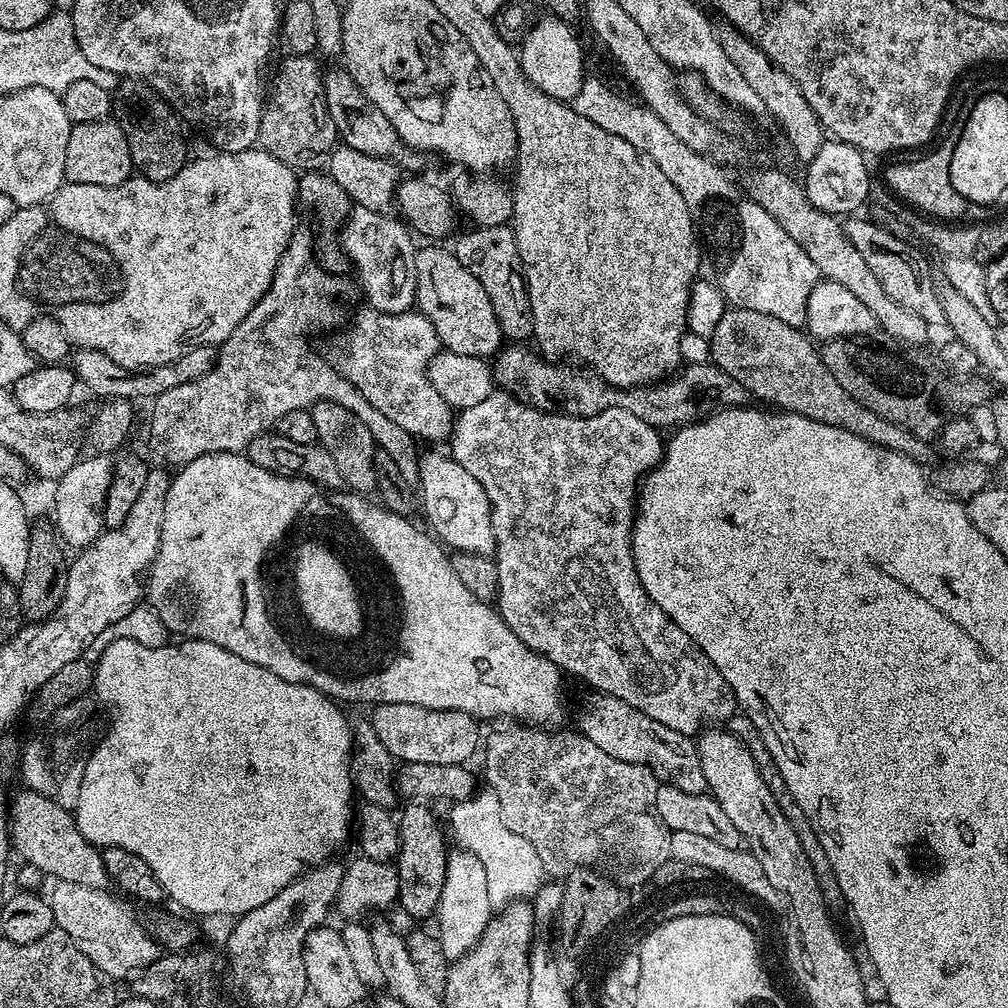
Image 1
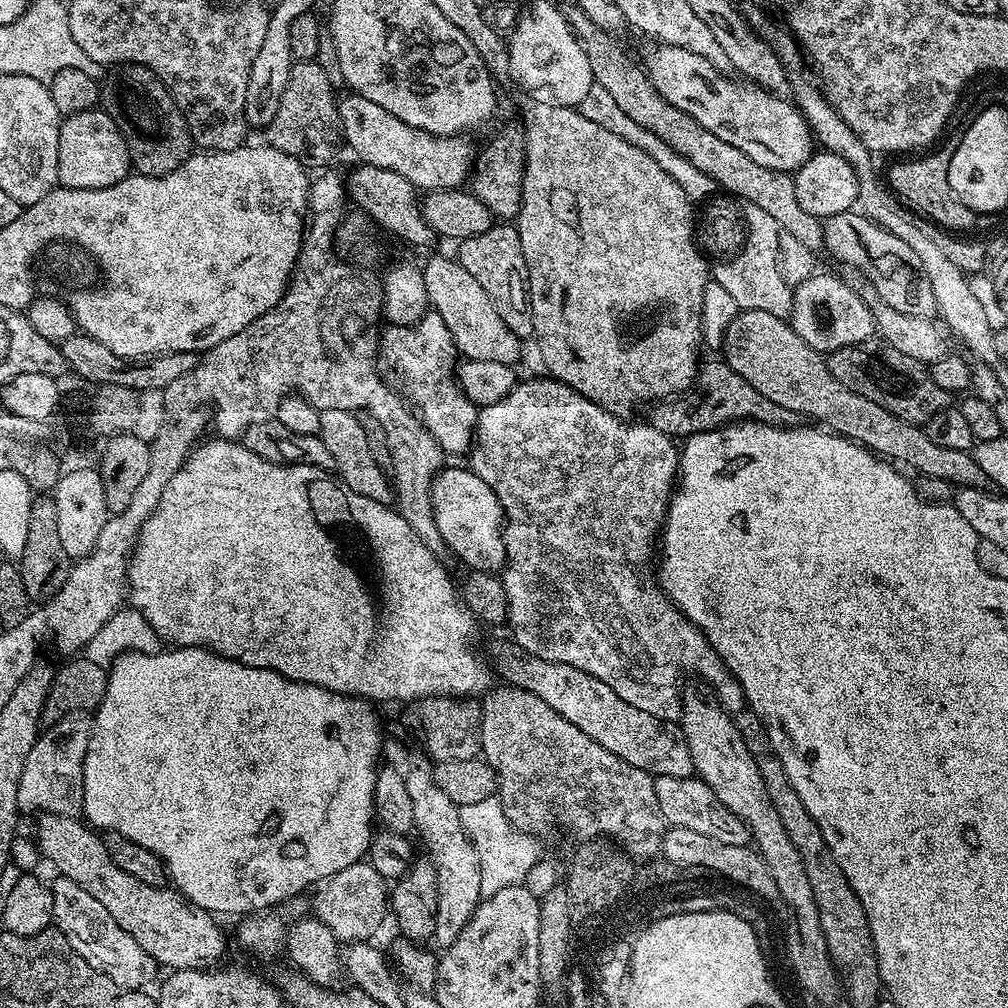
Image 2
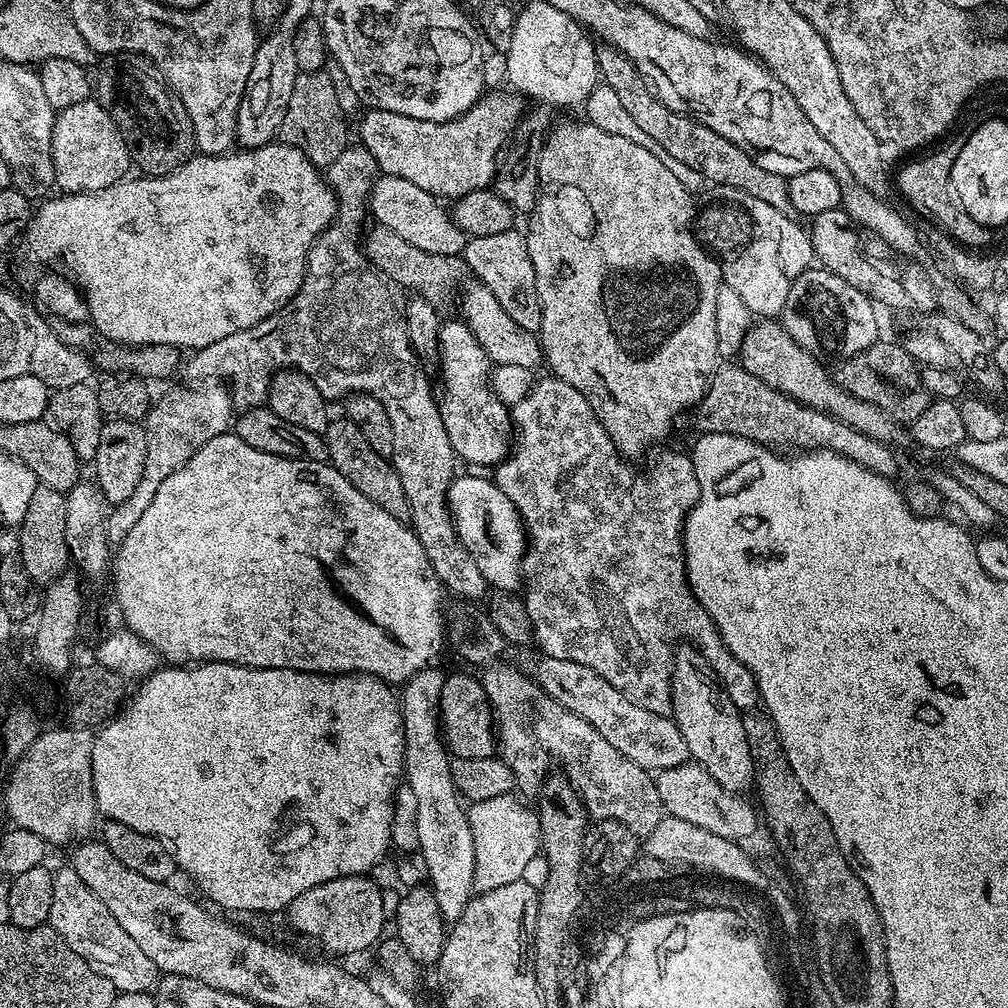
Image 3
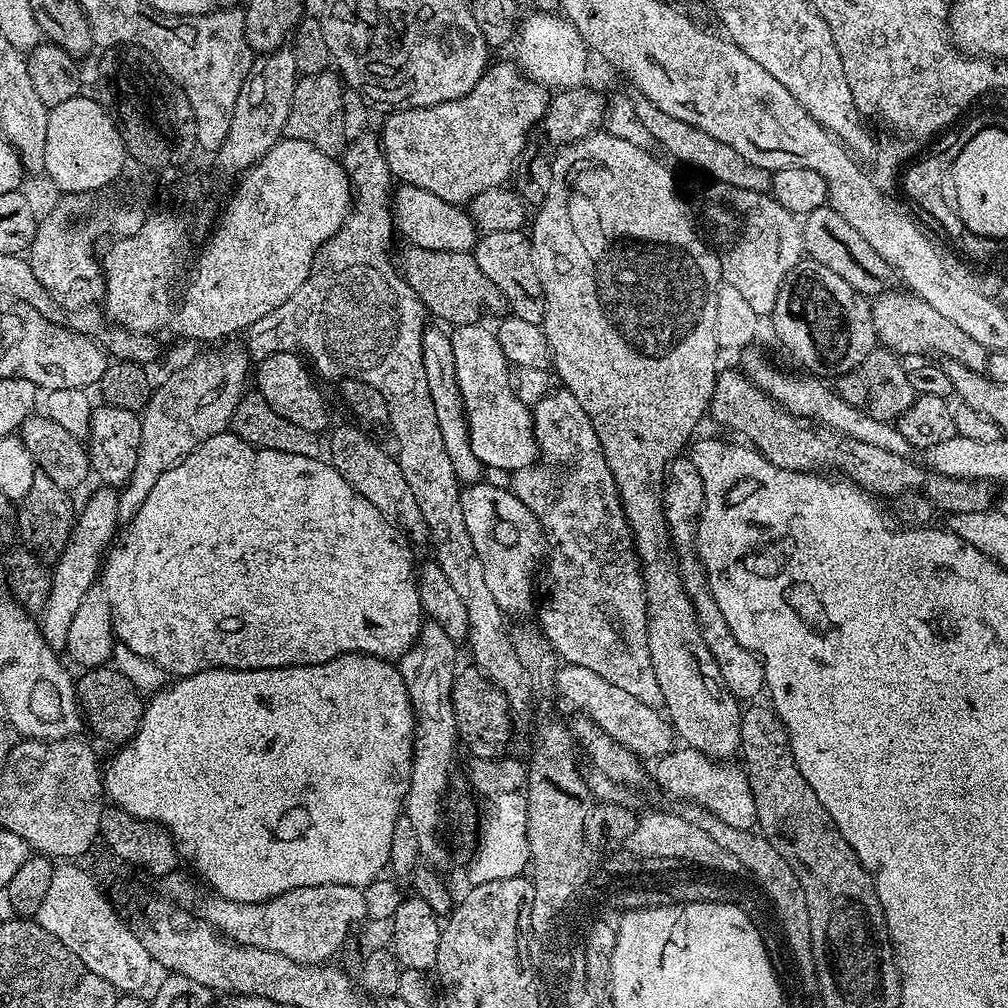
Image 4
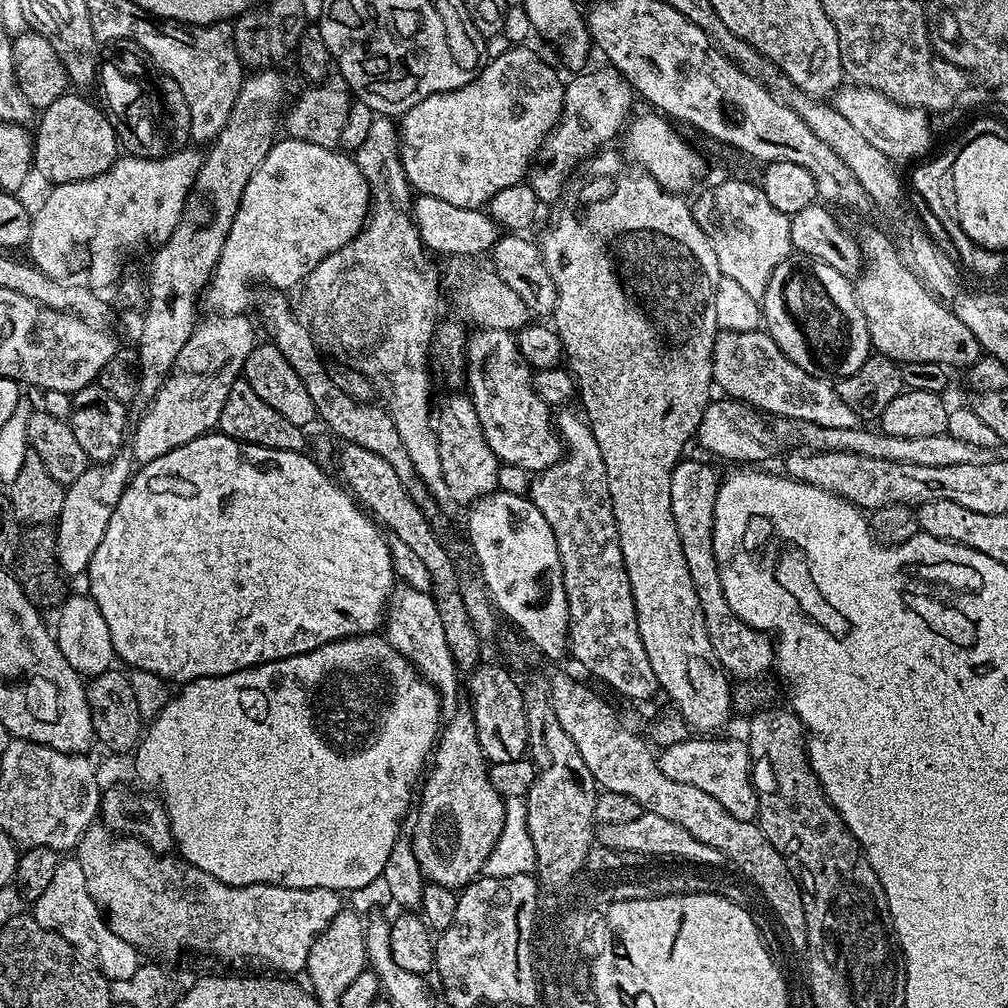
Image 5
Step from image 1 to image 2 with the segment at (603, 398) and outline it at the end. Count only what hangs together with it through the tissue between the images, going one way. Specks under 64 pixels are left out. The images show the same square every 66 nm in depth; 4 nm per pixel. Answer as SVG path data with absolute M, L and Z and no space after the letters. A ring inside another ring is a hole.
M723 359L712 360L699 369L694 387L675 398L665 398L653 403L646 416L647 423L662 434L673 438L687 438L694 434L708 432L712 428L723 428L725 424L734 424L737 420L757 420L760 424L792 426L798 416L783 406L770 401L750 386L741 374L736 374Z

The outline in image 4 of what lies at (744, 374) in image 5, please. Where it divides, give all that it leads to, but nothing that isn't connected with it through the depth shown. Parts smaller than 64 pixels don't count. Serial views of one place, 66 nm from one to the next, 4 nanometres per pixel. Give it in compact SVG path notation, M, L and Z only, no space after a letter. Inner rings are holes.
M752 356L742 365L743 371L749 380L752 380L763 392L772 399L773 404L780 405L790 414L801 416L822 428L831 428L833 432L843 432L845 436L858 438L858 442L870 442L870 446L878 446L882 450L890 450L890 454L902 454L911 457L914 449L902 432L896 428L895 423L885 422L878 418L870 418L862 410L850 406L836 391L831 383L817 378L811 374L799 374L800 376L787 376L779 372L772 364Z

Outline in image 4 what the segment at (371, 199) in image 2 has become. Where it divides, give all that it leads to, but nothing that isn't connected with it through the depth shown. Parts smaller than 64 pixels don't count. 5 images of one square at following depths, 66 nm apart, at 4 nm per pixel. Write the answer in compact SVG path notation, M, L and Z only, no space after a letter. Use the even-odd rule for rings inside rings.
M400 184L393 191L390 201L392 222L397 233L405 236L409 245L425 247L426 250L472 252L476 247L478 229L471 211L459 204L451 204L430 190L422 190L413 184Z

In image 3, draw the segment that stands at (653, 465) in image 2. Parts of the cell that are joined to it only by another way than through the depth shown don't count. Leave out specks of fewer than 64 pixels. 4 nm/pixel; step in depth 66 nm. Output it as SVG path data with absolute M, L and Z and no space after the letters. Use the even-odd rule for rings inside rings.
M546 376L542 380L537 379L526 398L522 398L520 402L513 405L511 423L515 430L514 441L511 443L506 459L495 467L494 479L499 489L506 494L506 498L514 503L521 520L524 521L526 547L524 560L520 564L522 599L524 612L528 616L528 627L532 629L532 639L537 645L540 643L539 651L545 656L566 658L570 662L582 662L582 666L590 666L590 670L594 670L594 674L602 674L602 678L606 678L606 682L610 682L610 686L614 686L614 690L626 694L626 698L630 698L630 702L642 706L642 710L650 710L650 714L659 716L671 716L674 645L677 641L687 642L699 648L700 653L708 659L709 666L714 670L717 680L724 687L724 693L728 695L734 707L741 710L755 709L760 704L760 692L756 689L756 680L750 674L750 670L746 666L742 666L742 662L738 662L738 658L734 658L734 654L730 654L730 650L722 642L720 632L710 618L710 614L706 614L704 607L686 587L684 549L682 547L684 520L688 516L688 511L700 500L698 478L694 474L691 455L687 451L664 452L656 465L652 464L644 474L638 474L630 465L633 463L620 456L613 440L606 434L601 420L594 414L593 408L589 406L582 394L568 382L562 382L561 379L553 376Z

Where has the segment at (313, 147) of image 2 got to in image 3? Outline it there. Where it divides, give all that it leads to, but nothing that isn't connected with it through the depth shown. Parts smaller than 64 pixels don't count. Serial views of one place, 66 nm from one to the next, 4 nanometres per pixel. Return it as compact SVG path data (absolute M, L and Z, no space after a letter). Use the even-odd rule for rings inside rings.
M324 71L319 72L300 72L294 82L294 90L290 90L290 106L286 106L286 118L282 118L279 139L283 143L294 146L306 154L306 158L317 168L327 169L329 164L342 154L344 148L349 147L348 124L344 111L338 106L338 94L334 94L334 82Z

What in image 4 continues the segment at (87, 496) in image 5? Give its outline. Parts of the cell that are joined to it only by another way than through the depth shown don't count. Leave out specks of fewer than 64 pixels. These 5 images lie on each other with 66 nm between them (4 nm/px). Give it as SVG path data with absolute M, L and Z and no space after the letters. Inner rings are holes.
M100 486L97 489L97 492L81 508L79 505L71 531L68 533L68 540L64 543L64 549L50 568L52 581L46 606L43 612L39 613L38 623L46 643L55 650L66 649L66 630L69 629L70 618L74 618L74 610L78 610L86 590L90 590L97 583L102 561L117 535L118 525L122 520L117 489L107 486Z

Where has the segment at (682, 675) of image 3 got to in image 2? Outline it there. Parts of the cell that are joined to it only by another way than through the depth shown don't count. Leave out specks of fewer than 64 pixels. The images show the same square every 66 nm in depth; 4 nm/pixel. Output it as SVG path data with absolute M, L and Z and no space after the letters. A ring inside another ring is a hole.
M703 691L683 693L678 721L679 731L690 750L695 775L704 780L710 790L714 790L718 802L722 802L726 810L733 812L748 827L751 843L770 866L770 878L779 883L782 898L794 902L796 915L805 926L812 949L808 958L800 960L800 976L804 982L808 980L812 988L831 993L832 983L837 983L838 973L832 966L832 959L828 957L826 938L818 918L818 902L814 902L814 890L810 886L804 860L798 854L794 842L790 842L790 836L782 826L782 818L778 818L778 810L774 810L768 798L766 782L762 782L756 757L746 746L733 717L716 701L711 691Z

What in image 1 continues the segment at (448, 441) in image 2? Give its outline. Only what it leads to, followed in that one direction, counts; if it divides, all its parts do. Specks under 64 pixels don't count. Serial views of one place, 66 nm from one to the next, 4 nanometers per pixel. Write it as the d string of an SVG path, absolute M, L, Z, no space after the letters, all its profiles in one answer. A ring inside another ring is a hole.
M371 306L364 308L355 316L346 334L346 354L336 364L340 375L413 439L447 441L456 416L427 378L427 366L442 348L434 324L418 310L394 315L382 314Z

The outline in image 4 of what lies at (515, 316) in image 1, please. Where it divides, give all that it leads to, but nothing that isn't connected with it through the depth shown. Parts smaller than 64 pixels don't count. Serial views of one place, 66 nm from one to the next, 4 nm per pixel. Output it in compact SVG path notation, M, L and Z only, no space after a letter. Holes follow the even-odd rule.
M523 231L486 232L477 239L474 255L478 269L490 278L504 295L507 311L525 322L543 325L544 291L538 282L538 270L534 270L532 241Z

